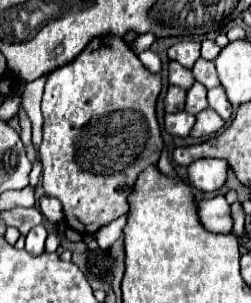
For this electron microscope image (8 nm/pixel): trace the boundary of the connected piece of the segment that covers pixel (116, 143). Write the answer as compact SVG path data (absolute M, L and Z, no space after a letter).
M95 37L77 59L47 75L41 101L43 141L39 157L43 165L41 185L49 197L63 203L65 219L81 235L93 235L103 225L129 211L129 193L137 177L151 165L157 165L163 139L155 117L155 101L161 91L161 75L143 67L139 57L121 37Z

